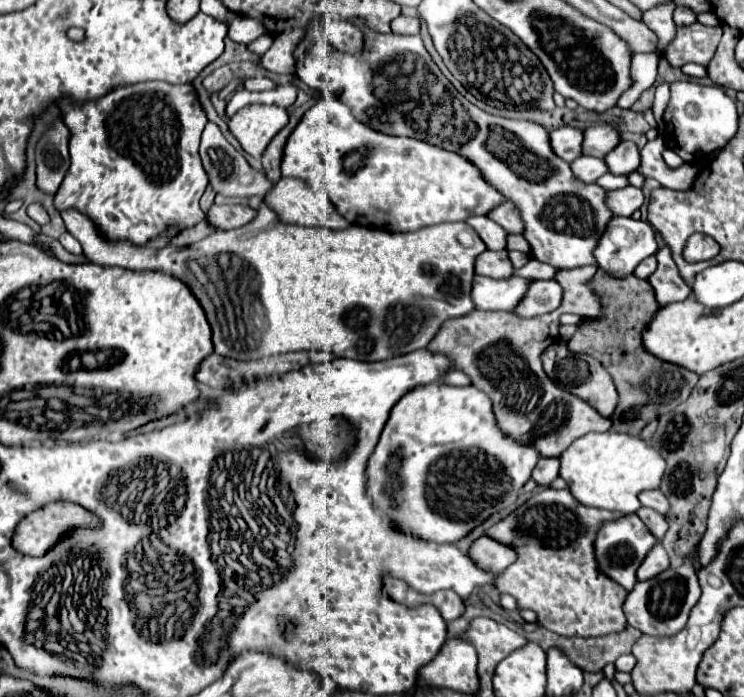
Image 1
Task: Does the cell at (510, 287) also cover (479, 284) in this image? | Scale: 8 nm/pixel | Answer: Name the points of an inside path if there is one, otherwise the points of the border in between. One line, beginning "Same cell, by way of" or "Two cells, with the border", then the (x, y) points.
Same cell, by way of (495, 299)

